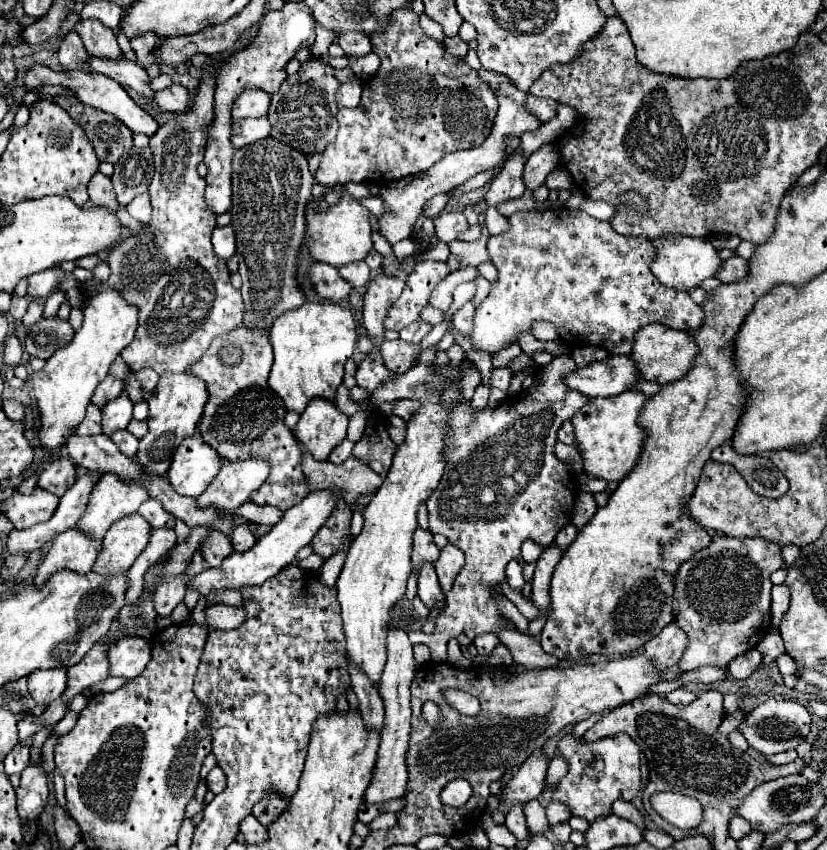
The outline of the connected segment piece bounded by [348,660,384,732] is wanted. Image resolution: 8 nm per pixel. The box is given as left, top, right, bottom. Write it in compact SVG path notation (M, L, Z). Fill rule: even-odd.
M348 660L348 670L350 670L350 684L352 690L358 696L358 704L360 704L360 712L362 718L366 722L366 726L370 730L382 730L384 726L384 706L382 706L382 698L378 694L378 688L374 686L374 682L362 672L360 666L356 666L352 660Z

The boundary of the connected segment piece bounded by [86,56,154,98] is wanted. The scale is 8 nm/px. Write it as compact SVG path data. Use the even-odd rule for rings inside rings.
M86 56L86 64L90 66L92 72L104 74L116 82L120 82L122 86L128 86L144 96L154 96L154 92L148 86L148 74L130 60L124 58L96 58L96 56Z

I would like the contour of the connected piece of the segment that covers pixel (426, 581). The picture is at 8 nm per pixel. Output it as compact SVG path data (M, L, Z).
M422 564L418 572L418 596L428 606L428 610L444 610L446 608L446 594L438 584L438 576L434 574L432 564Z

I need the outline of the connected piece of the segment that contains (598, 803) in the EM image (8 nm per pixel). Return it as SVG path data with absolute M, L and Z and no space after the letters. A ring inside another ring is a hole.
M628 734L608 736L596 742L584 742L578 736L564 736L558 742L558 750L568 762L568 774L554 788L554 800L566 802L574 816L582 816L588 822L604 818L612 812L616 800L632 800L640 790L640 750Z

